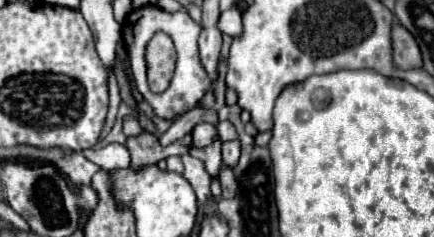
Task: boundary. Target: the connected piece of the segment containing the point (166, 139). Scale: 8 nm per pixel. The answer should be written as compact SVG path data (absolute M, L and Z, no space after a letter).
M197 105L195 109L187 111L187 113L181 115L179 119L175 119L173 125L159 137L159 143L161 143L163 147L171 145L173 141L177 141L177 139L181 139L183 135L191 133L191 129L193 129L197 123L201 123L201 121L207 121L207 123L217 125L217 113L215 113L213 109L207 109L207 107Z

